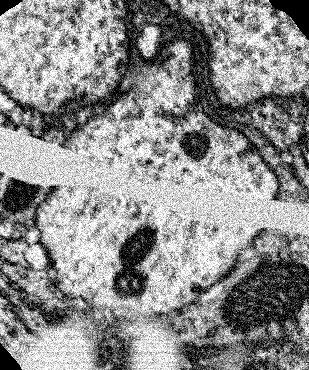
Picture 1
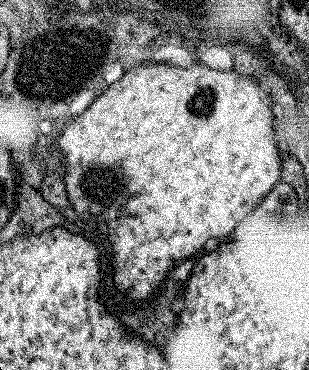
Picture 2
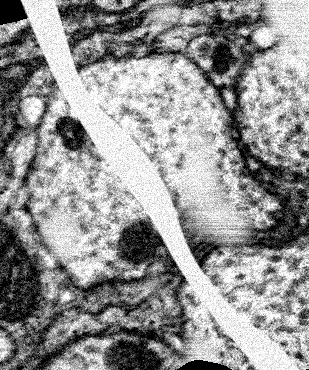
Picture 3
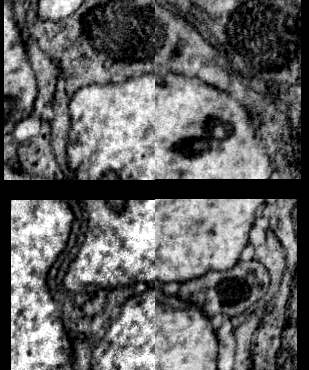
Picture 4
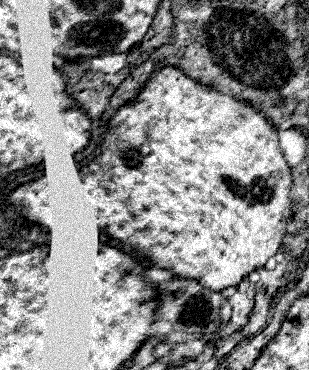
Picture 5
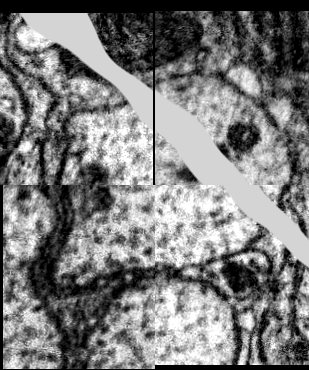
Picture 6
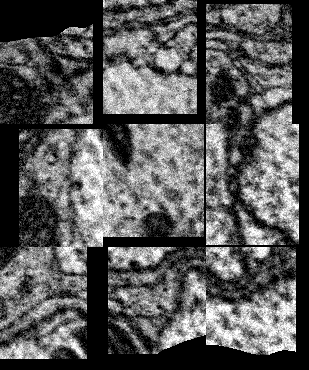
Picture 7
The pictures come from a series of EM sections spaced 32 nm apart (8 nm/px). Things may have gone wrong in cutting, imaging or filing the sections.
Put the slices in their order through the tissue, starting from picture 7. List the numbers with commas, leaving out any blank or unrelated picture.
7, 1, 4, 5, 6, 3, 2

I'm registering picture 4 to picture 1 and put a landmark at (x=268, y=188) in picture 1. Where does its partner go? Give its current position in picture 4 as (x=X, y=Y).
(x=79, y=99)

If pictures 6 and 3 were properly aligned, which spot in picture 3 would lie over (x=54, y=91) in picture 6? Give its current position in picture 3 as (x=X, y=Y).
(x=61, y=317)

